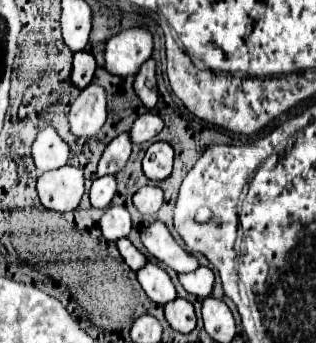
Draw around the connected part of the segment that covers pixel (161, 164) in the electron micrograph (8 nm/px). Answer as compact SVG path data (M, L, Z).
M155 142L147 148L143 158L143 172L151 180L169 178L173 168L173 148L167 142Z

